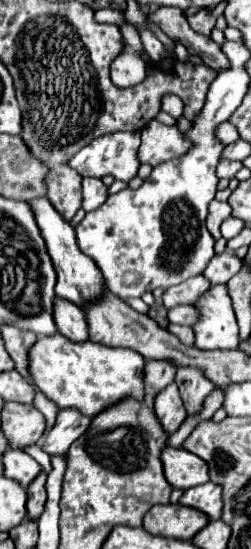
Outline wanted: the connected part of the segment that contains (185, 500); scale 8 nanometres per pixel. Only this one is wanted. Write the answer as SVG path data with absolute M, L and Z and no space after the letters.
M204 483L204 485L196 485L184 491L184 495L180 497L180 503L186 507L194 507L198 511L204 511L210 519L220 519L222 513L222 489L218 489L218 485L214 483Z

